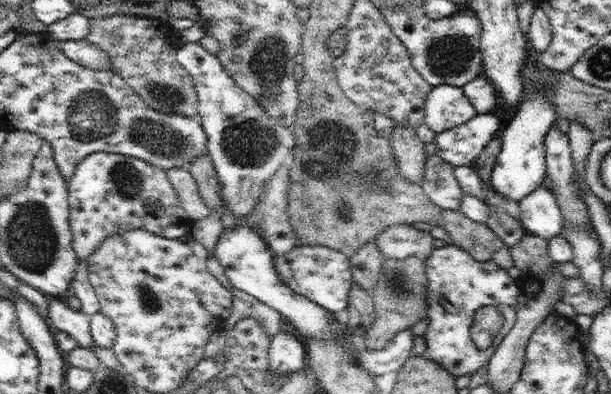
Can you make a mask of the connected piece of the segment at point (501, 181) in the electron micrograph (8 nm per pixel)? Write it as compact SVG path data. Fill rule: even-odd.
M537 87L533 97L526 99L520 105L514 119L503 126L500 132L502 147L492 170L491 186L504 198L518 203L526 197L526 194L538 189L547 175L544 139L558 119L553 106L549 103L548 90L550 87L544 87L544 89Z

